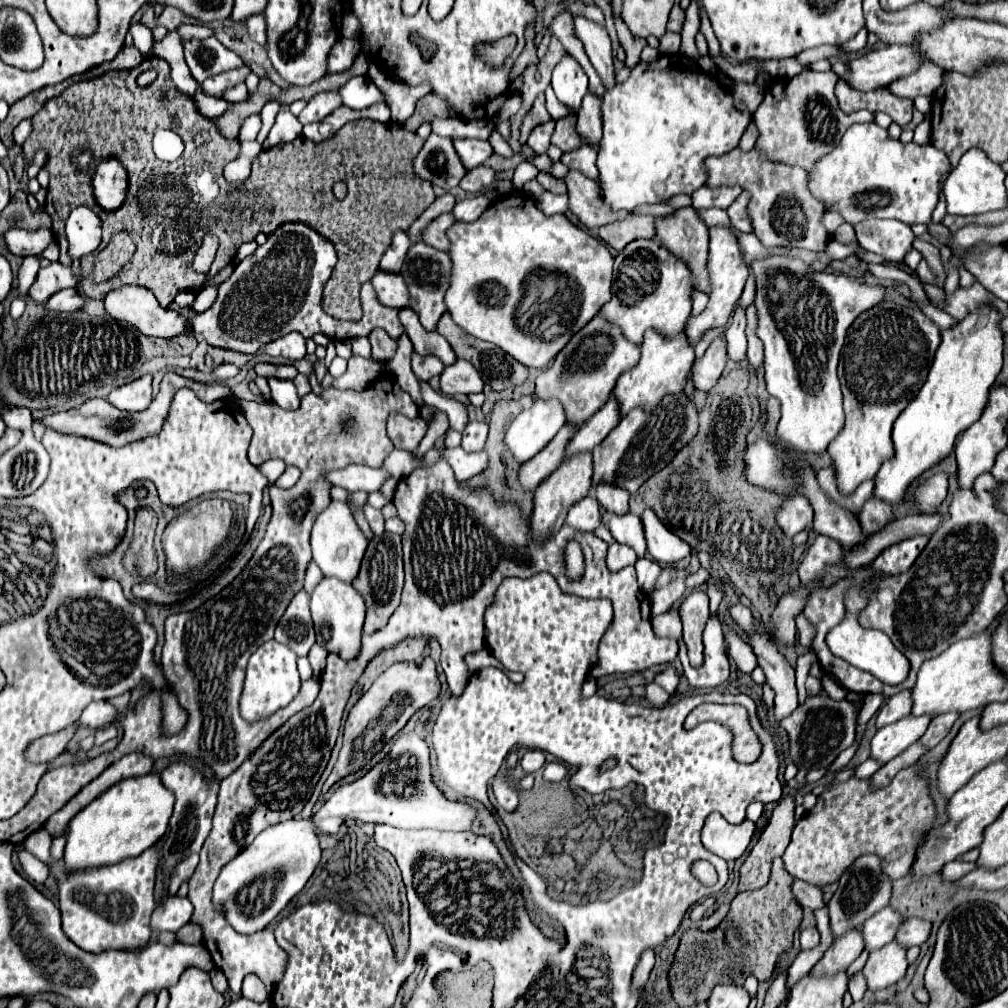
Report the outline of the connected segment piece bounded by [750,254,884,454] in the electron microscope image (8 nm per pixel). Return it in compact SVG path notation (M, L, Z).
M784 254L752 260L750 270L756 276L756 298L754 298L758 314L756 336L764 342L766 388L768 394L778 398L782 404L778 436L784 444L790 444L796 452L820 454L828 448L828 444L838 436L838 432L844 426L842 392L836 376L836 366L846 330L864 310L872 308L882 300L884 288L860 284L856 278L844 274L814 272L812 266L806 264L804 260L790 258Z

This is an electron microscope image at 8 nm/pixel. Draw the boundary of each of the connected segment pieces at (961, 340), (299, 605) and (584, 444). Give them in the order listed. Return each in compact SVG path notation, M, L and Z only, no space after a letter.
M988 304L968 314L952 328L942 330L942 342L924 386L894 422L894 456L880 466L874 496L888 504L902 504L910 482L944 460L952 452L958 434L980 418L990 386L1002 370L1004 334L1000 330L1000 320L1002 314Z
M304 590L292 598L276 626L274 638L282 644L288 644L298 656L306 656L310 652L312 644L316 642L316 632L308 610L308 594Z
M612 394L608 402L576 432L576 436L570 440L566 448L566 458L578 452L590 452L594 446L598 446L620 422L620 408L616 400L612 400Z

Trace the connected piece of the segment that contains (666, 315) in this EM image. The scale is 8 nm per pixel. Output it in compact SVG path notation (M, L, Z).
M634 240L614 258L612 298L600 314L618 324L624 336L634 344L642 344L648 328L656 328L666 336L678 334L686 326L692 310L694 280L688 266L678 256L672 256L658 240Z

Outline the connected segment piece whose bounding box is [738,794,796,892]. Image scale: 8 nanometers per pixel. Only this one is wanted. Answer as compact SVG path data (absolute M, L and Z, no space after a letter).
M786 794L780 798L778 806L772 810L766 830L762 832L760 840L754 844L750 856L740 868L738 892L758 890L768 882L772 860L782 857L786 846L790 844L790 834L796 824L794 806L796 806L794 796Z

